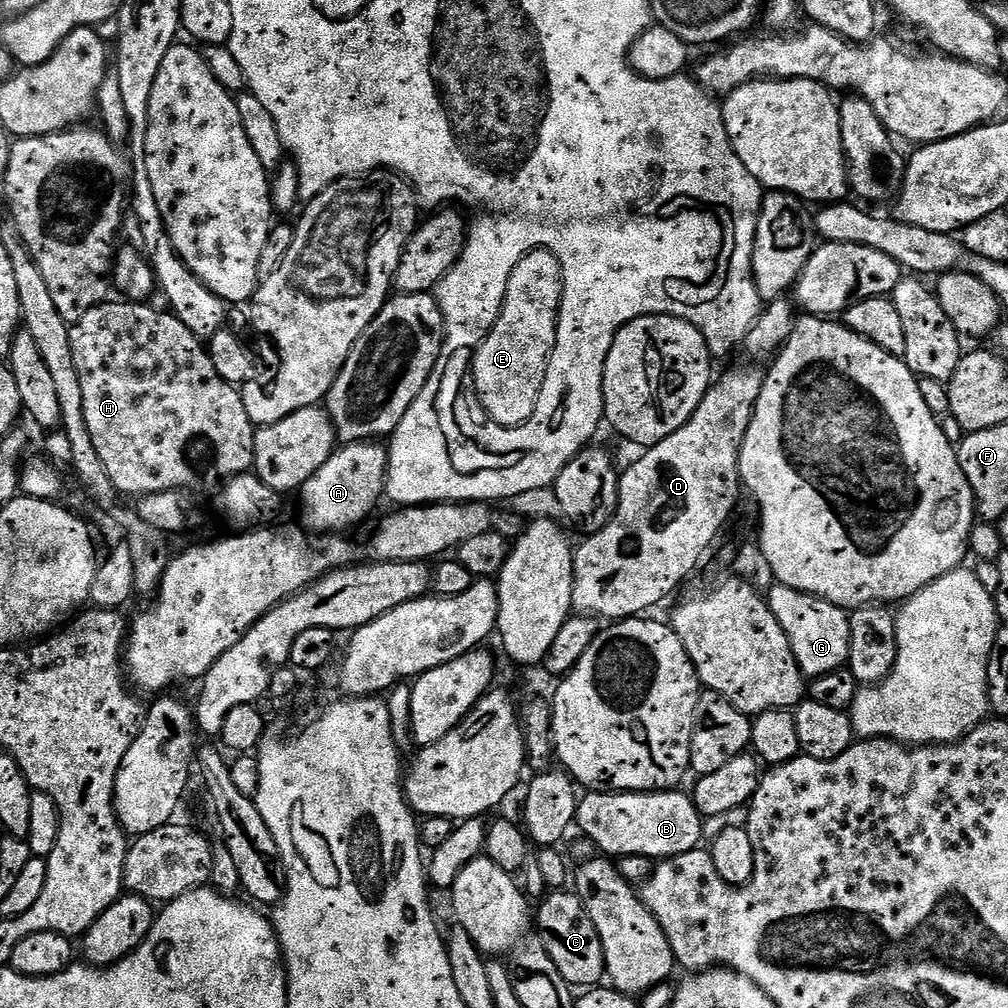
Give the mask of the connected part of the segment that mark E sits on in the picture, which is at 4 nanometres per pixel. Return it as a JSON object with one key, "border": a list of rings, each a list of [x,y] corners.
{"border":[[[544,248],[528,252],[511,272],[499,320],[473,352],[471,376],[490,421],[515,428],[533,416],[557,340],[557,314],[564,293],[564,272],[557,256]]]}

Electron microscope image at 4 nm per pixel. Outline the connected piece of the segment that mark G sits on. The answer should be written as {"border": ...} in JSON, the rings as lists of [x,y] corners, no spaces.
{"border":[[[773,583],[771,587],[766,592],[768,605],[778,620],[778,626],[782,626],[790,642],[790,650],[794,650],[794,658],[805,677],[815,678],[845,667],[850,654],[849,613],[837,604],[799,592],[785,584]]]}

